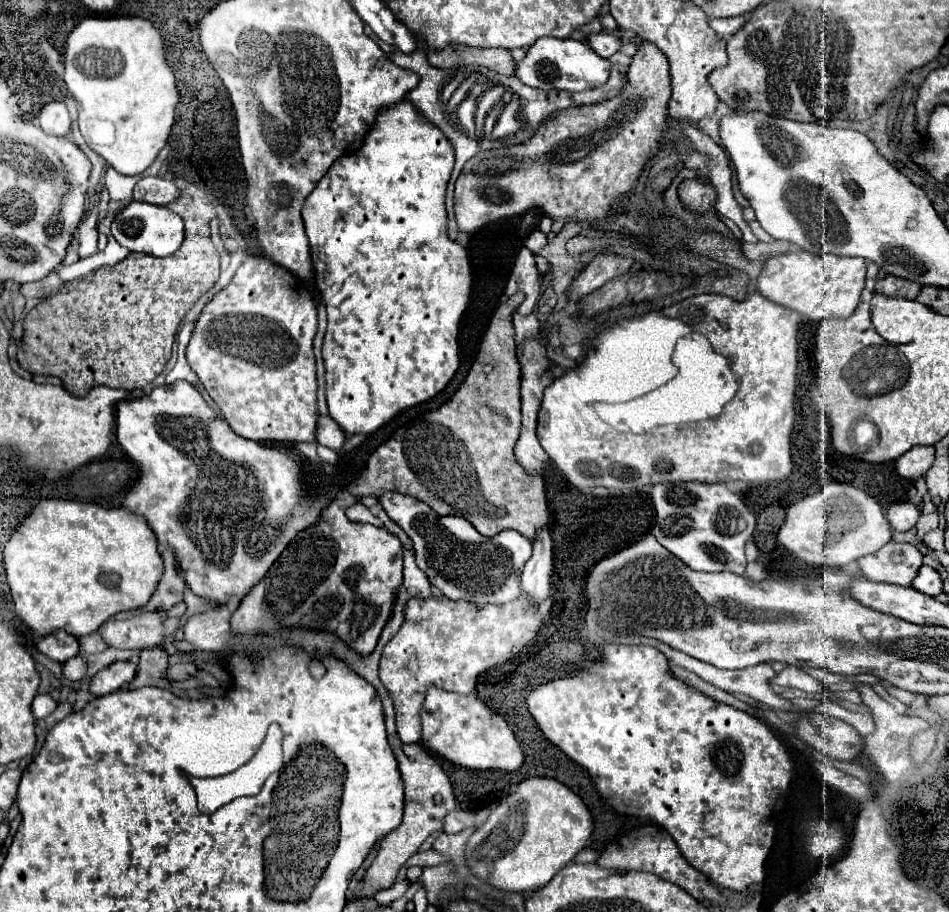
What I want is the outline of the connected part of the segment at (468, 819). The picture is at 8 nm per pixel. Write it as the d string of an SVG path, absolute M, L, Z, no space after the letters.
M451 810L451 812L443 818L443 832L455 834L455 832L461 832L461 830L465 830L465 828L471 828L473 824L475 824L473 812Z

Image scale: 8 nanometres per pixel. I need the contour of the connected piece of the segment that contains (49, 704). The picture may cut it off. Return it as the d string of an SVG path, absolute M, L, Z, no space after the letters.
M37 694L31 708L33 708L35 718L45 718L55 710L55 706L57 706L57 702L53 700L51 694Z

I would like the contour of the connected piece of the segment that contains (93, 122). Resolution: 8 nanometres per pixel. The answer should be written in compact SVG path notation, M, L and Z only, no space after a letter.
M85 18L79 26L73 28L73 32L67 36L67 44L65 44L65 74L63 74L63 80L71 92L71 96L77 100L79 104L79 128L81 128L81 134L87 142L87 146L97 152L99 156L103 156L107 160L109 166L113 166L115 170L119 170L121 174L125 176L135 176L135 174L141 174L147 166L153 164L153 160L157 158L159 150L167 144L167 138L171 134L171 126L173 126L173 112L175 112L175 106L179 102L179 94L177 94L177 86L175 86L175 76L173 76L173 70L169 68L169 64L165 62L165 56L163 56L163 38L159 36L157 28L147 22L147 20L141 20L141 18Z

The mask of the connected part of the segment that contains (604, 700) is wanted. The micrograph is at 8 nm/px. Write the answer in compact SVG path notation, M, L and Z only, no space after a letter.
M619 644L603 646L603 658L591 670L581 670L581 672L575 672L573 676L551 680L551 682L531 690L531 694L527 696L527 708L529 708L531 716L535 718L535 722L539 724L541 732L555 746L559 746L571 760L575 760L579 766L585 766L585 770L591 774L591 778L595 782L595 788L599 782L599 794L611 808L615 808L619 814L631 814L631 816L646 818L661 824L673 836L677 848L681 850L685 860L695 870L699 870L701 874L711 878L715 884L725 886L731 892L747 892L749 886L761 884L765 880L765 858L773 844L768 817L774 816L774 809L779 805L779 796L785 790L789 790L793 776L795 776L795 768L788 750L785 750L785 746L775 738L775 734L769 730L769 726L763 720L755 718L753 714L735 710L727 704L715 702L713 698L707 698L705 694L701 694L701 692L689 688L687 684L683 684L681 680L673 678L669 674L667 658L657 648L619 646Z

